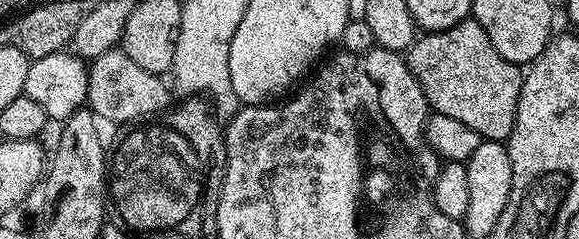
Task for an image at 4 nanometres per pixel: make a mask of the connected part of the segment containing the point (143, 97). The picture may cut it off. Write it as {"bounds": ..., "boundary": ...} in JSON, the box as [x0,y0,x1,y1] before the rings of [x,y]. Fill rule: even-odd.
{"bounds":[85,47,170,123],"boundary":[[[114,47],[107,49],[102,53],[96,54],[88,62],[87,68],[89,74],[87,75],[87,95],[85,100],[88,108],[103,122],[105,121],[133,121],[129,123],[137,123],[142,119],[153,119],[156,113],[164,114],[170,108],[169,103],[169,89],[164,76],[147,71],[143,67],[139,67],[139,63],[135,63],[135,59],[131,59],[125,54],[124,49]]]}

